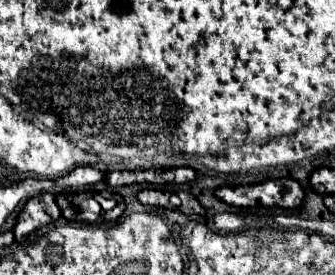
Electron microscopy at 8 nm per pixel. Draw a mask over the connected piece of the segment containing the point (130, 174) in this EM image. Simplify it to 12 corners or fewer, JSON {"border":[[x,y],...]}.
{"border":[[111,171],[105,181],[111,187],[135,185],[151,179],[145,171]]}

